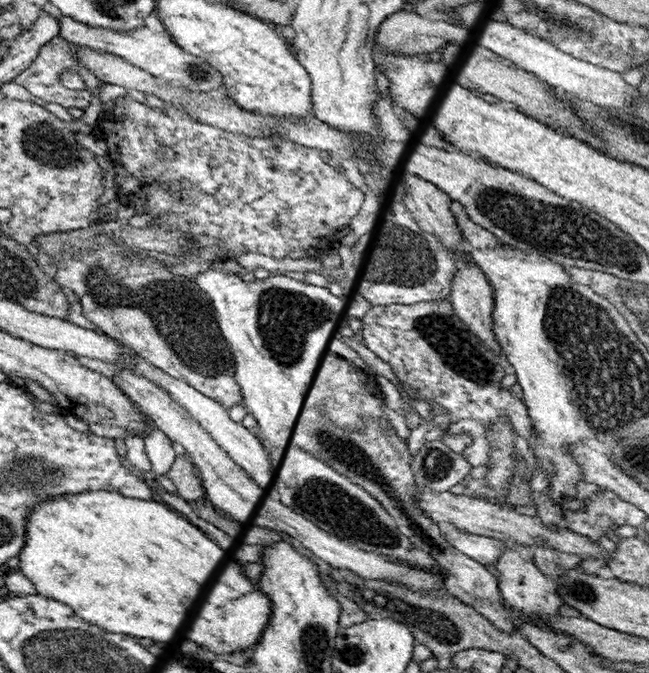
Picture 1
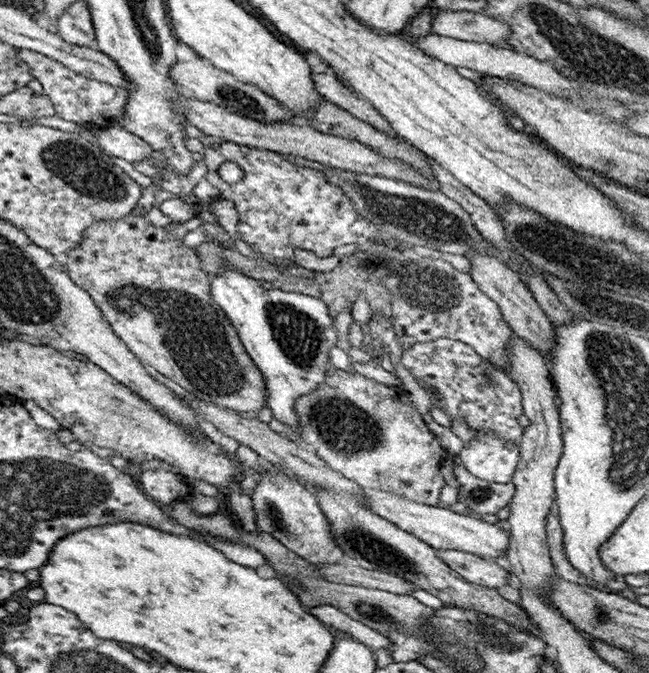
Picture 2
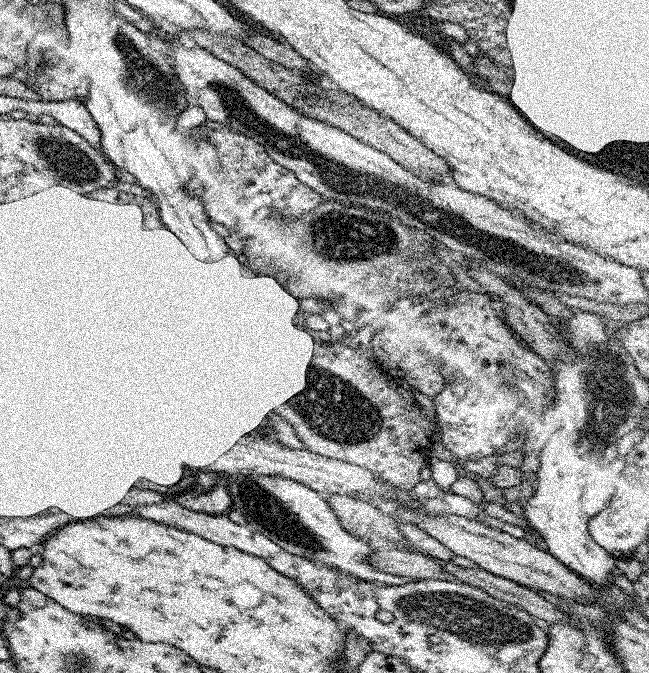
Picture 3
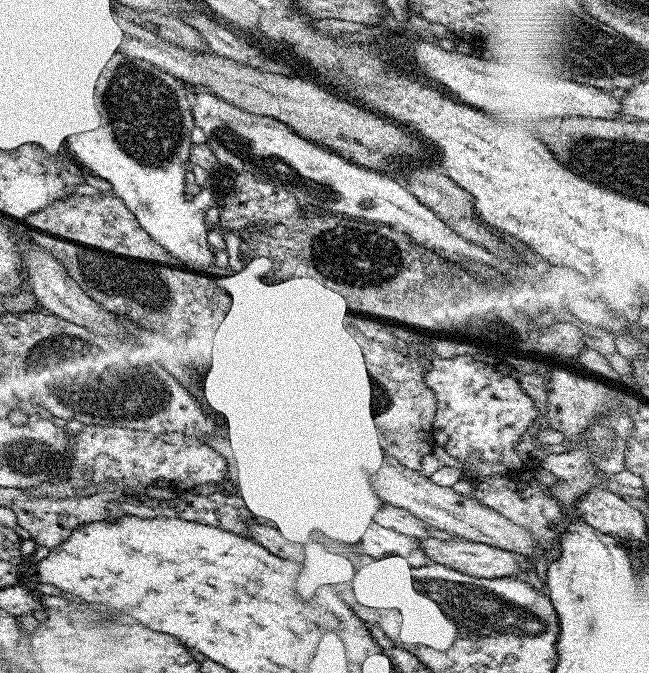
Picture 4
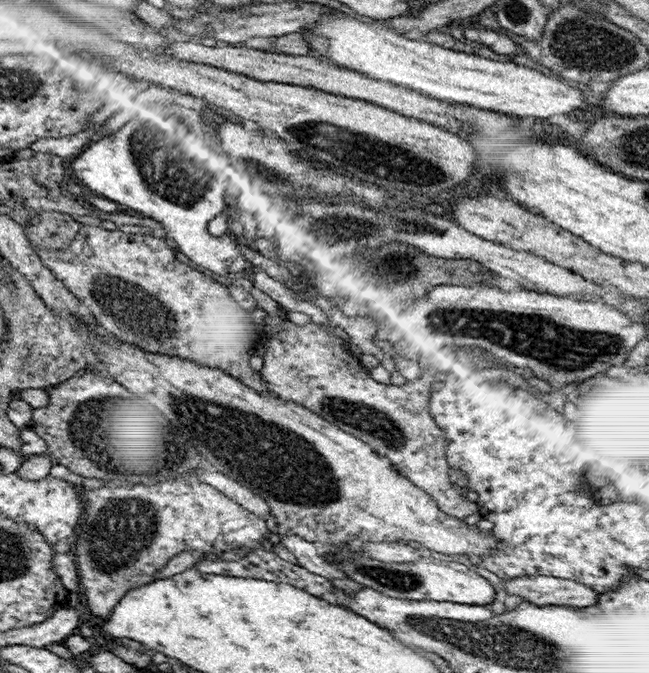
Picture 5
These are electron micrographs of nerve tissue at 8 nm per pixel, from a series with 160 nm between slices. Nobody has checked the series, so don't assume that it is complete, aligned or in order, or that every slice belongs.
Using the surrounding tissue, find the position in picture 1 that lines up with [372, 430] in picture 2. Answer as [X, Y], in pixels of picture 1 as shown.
[337, 401]

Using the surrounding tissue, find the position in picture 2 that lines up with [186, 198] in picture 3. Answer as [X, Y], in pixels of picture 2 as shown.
[209, 216]

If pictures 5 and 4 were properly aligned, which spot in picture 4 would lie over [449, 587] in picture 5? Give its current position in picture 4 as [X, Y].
[406, 550]

